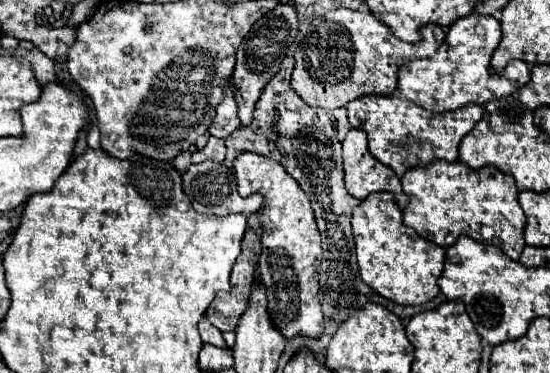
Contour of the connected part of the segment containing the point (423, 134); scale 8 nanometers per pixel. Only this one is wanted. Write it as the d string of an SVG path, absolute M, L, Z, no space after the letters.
M398 90L390 96L368 94L356 98L346 106L348 120L352 128L360 128L368 134L368 148L376 160L390 166L398 178L404 176L408 168L426 166L432 160L458 160L458 146L462 138L474 128L474 124L482 118L484 108L478 104L466 104L452 112L432 114L422 106L402 98Z

